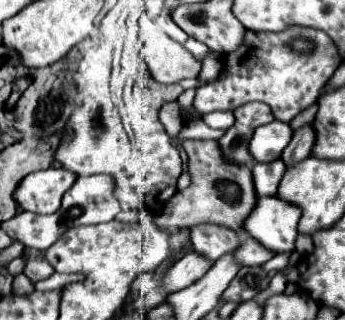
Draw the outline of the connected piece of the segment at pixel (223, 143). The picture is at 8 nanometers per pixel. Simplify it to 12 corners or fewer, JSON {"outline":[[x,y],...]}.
{"outline":[[264,102],[234,112],[234,126],[218,140],[228,162],[254,164],[248,142],[254,130],[272,122]]}

